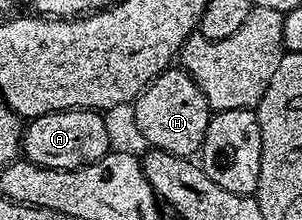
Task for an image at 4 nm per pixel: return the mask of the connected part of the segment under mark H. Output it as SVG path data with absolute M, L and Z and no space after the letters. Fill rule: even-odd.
M171 67L150 82L132 103L134 125L150 149L168 151L172 155L193 158L204 143L212 110L206 96L190 74L181 67Z

